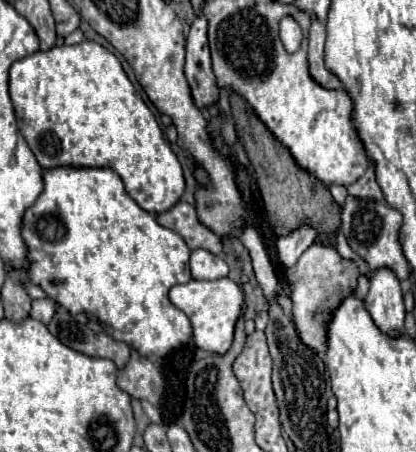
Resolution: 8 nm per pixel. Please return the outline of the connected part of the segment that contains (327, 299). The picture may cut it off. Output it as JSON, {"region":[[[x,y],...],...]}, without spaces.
{"region":[[[317,241],[299,257],[291,301],[293,301],[293,323],[303,343],[313,347],[315,351],[325,351],[327,319],[331,319],[331,311],[341,303],[341,299],[349,291],[355,291],[357,277],[359,267],[355,265],[355,261],[343,259],[335,245],[331,243]]]}

